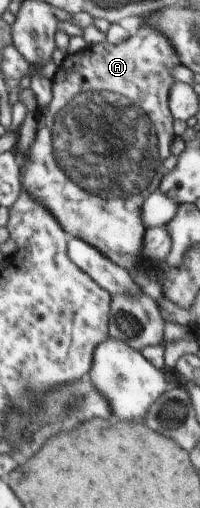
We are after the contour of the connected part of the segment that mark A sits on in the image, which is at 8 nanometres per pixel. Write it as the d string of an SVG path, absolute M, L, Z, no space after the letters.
M144 25L140 26L138 33L123 41L119 45L113 46L105 39L102 43L87 46L83 51L74 55L68 55L63 59L63 63L58 66L51 88L53 96L51 103L47 105L47 110L41 111L39 116L39 127L37 136L22 157L21 187L28 192L28 195L41 203L62 226L62 229L69 237L83 239L86 243L96 246L103 254L106 254L114 263L130 271L139 268L145 260L141 257L143 248L143 237L146 228L143 226L141 207L144 200L158 189L158 185L164 174L168 172L164 168L164 160L170 157L170 145L174 141L175 134L172 123L174 117L169 108L170 86L175 79L170 75L170 69L180 64L176 50L172 47L171 41L158 33L154 28Z

